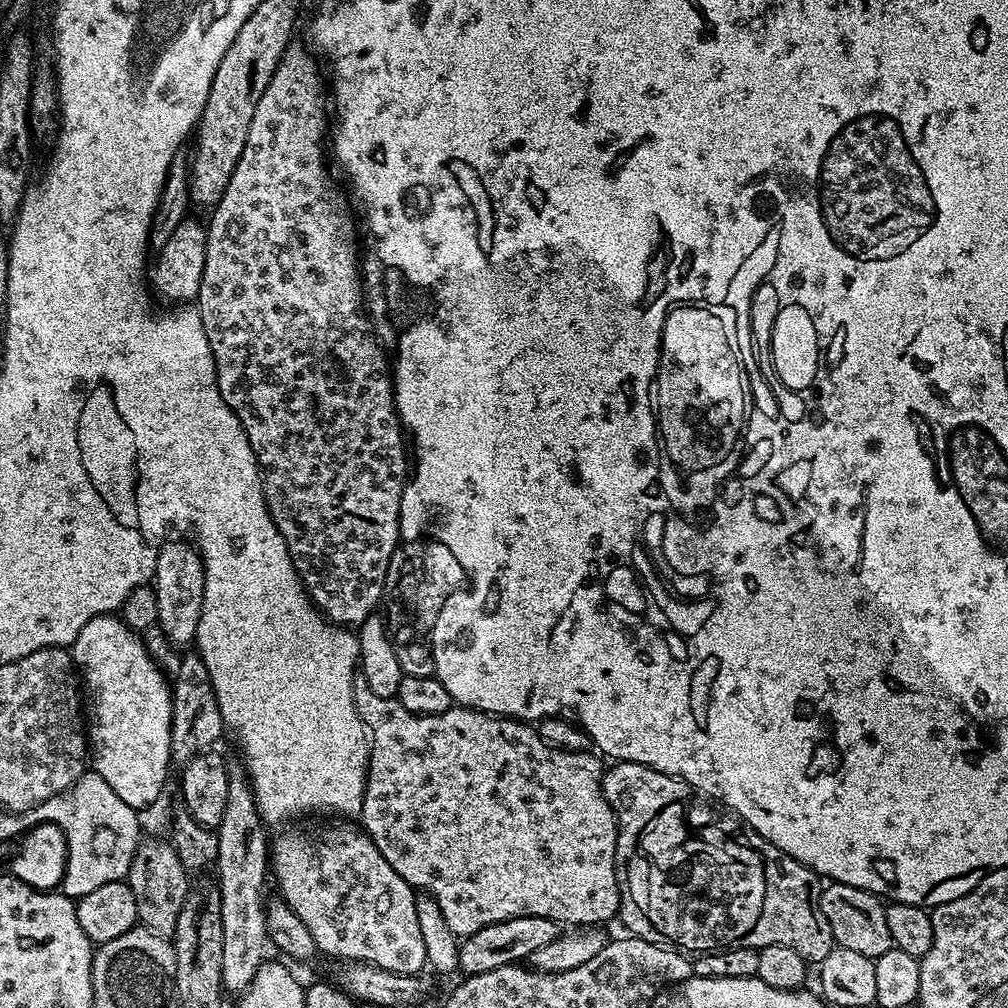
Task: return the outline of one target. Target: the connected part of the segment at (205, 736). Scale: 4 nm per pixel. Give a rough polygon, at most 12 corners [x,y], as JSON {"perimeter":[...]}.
{"perimeter":[[181,655],[172,689],[172,764],[226,732],[210,670]]}

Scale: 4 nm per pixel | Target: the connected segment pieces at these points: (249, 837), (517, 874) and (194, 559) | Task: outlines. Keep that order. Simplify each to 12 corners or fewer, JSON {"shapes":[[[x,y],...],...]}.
{"shapes":[[[229,775],[215,829],[222,982],[247,990],[270,944],[270,838]],[[362,678],[359,823],[453,935],[617,915],[599,755]],[[191,543],[156,559],[158,627],[175,646],[196,639],[204,561]]]}

